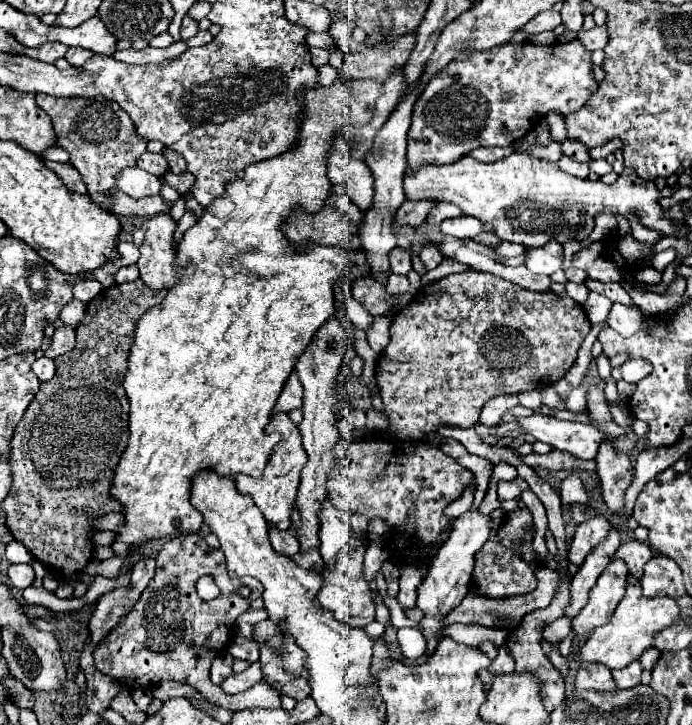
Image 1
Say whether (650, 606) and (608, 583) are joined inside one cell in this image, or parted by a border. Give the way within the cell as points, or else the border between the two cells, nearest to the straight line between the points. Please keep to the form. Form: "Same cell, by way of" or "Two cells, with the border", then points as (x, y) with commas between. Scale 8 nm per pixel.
Two cells, with the border (588, 636), (594, 629), (610, 622), (618, 603), (622, 600), (628, 583)

